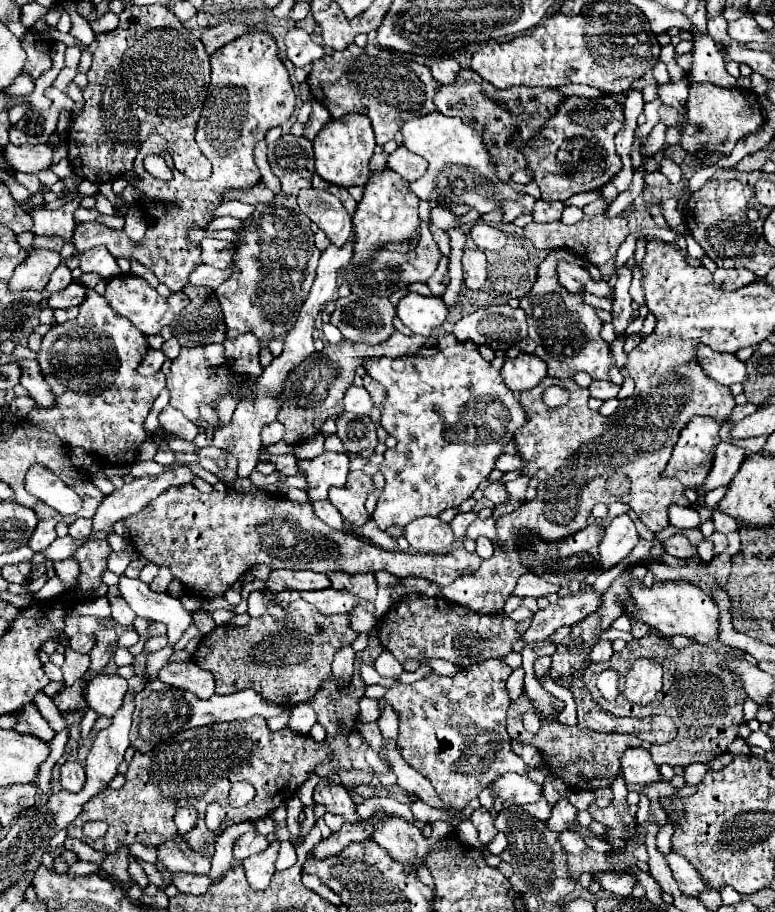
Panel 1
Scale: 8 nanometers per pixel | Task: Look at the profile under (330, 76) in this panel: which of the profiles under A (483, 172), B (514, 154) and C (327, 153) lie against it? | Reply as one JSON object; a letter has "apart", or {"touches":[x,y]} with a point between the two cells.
{"A":{"touches":[417,116]},"B":{"touches":[434,98]},"C":{"touches":[361,114]}}

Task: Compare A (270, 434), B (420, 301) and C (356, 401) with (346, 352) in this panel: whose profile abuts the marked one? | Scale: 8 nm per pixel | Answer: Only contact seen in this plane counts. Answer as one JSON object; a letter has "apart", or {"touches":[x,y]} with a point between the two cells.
{"A":{"touches":[283,426]},"B":{"touches":[421,335]},"C":{"touches":[343,396]}}

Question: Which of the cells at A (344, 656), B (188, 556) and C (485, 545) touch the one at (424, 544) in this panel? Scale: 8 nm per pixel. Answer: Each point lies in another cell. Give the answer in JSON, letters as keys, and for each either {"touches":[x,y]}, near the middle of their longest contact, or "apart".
{"A":"apart","B":{"touches":[433,553]},"C":"apart"}

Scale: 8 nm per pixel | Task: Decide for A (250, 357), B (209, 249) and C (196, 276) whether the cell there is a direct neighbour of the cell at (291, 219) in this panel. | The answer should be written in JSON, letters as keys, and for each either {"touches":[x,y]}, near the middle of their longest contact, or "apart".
{"A":{"touches":[246,332]},"B":{"touches":[232,255]},"C":{"touches":[225,279]}}

